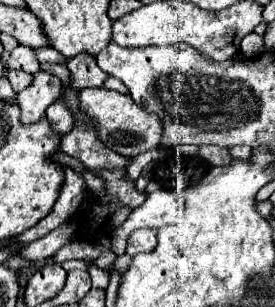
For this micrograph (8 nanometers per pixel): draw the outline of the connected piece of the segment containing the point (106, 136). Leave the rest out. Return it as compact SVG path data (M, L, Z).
M83 88L79 92L79 102L83 112L87 112L99 126L99 138L111 150L133 158L147 150L163 146L163 122L153 112L147 112L141 104L131 100L129 94L121 94L107 88Z

